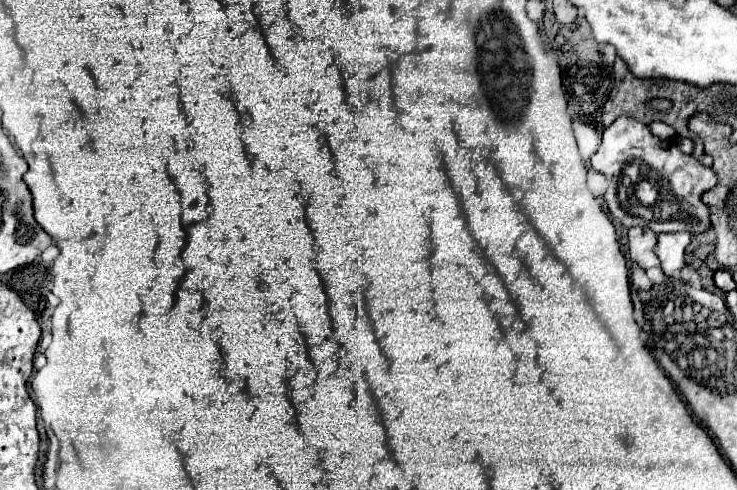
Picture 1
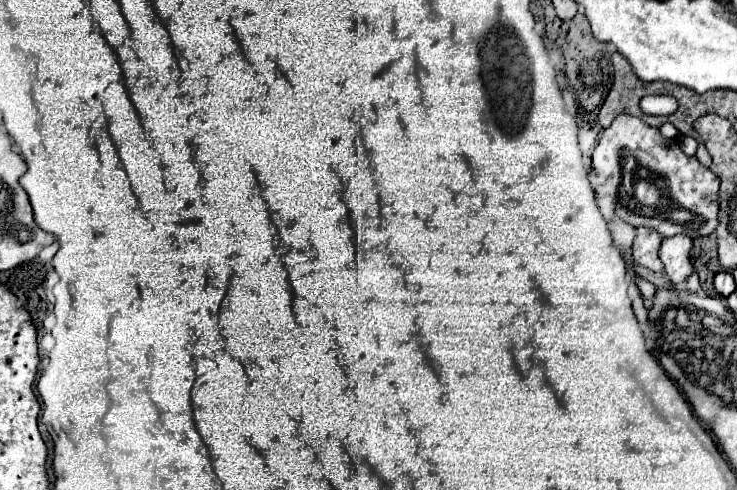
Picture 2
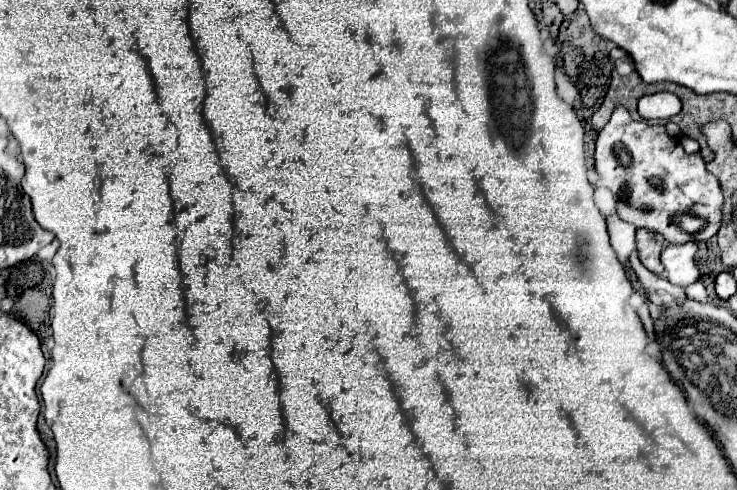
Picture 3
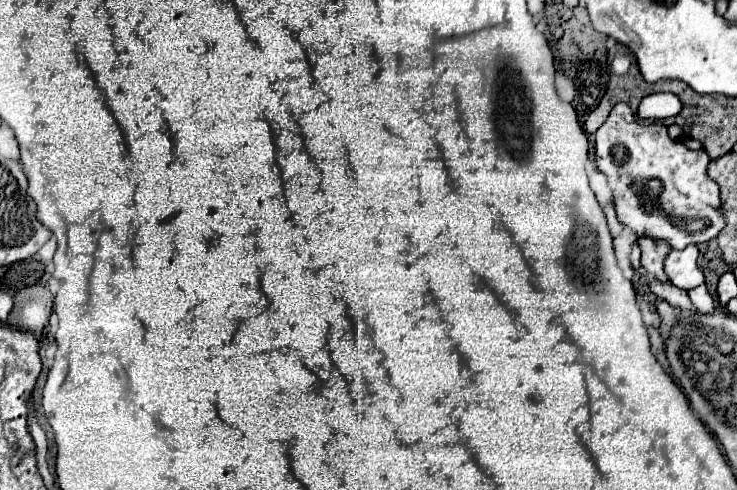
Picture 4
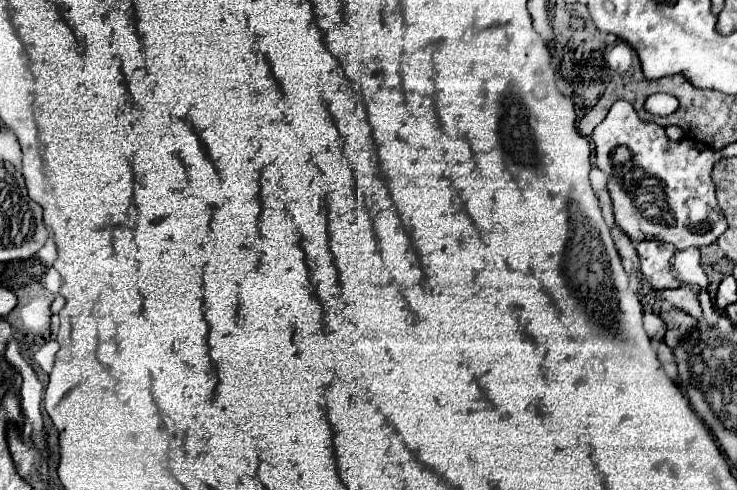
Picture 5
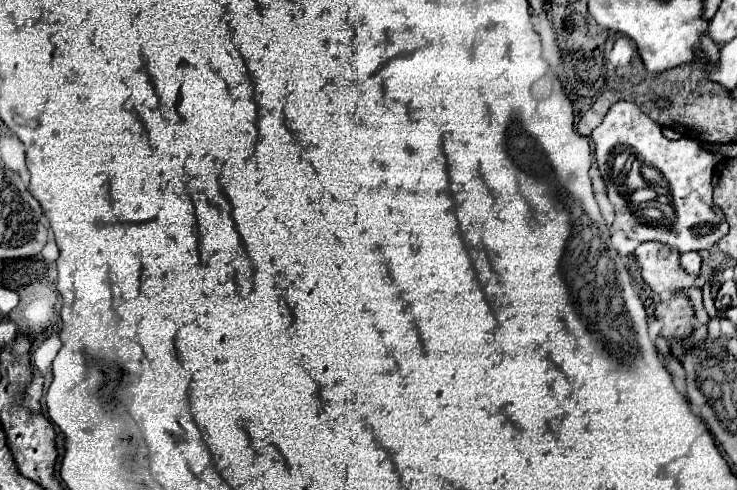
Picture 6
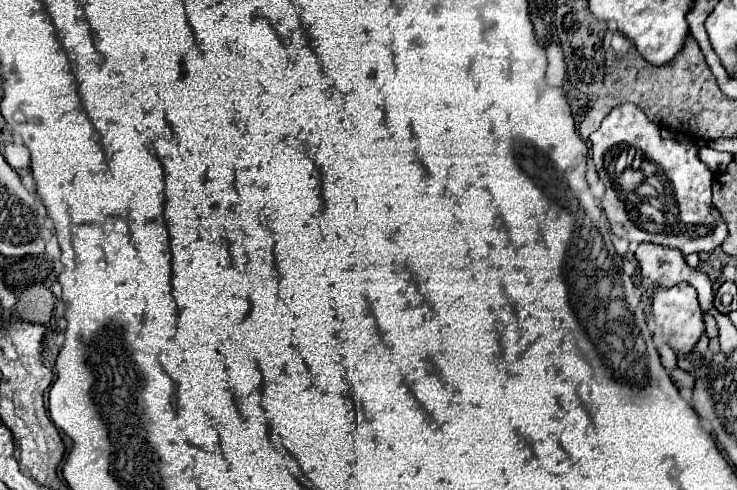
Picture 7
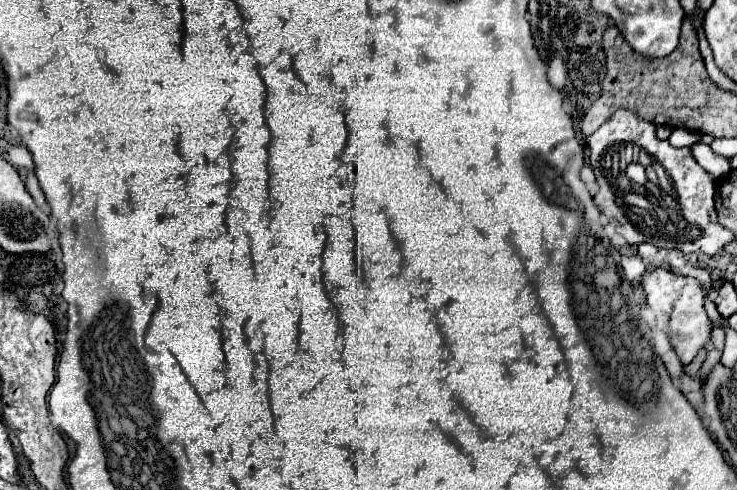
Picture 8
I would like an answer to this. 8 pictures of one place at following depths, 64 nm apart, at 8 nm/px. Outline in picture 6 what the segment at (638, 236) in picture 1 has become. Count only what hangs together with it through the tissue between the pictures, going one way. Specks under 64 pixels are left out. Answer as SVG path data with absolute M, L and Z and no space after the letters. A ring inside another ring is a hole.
M642 242L638 248L636 248L636 260L640 262L642 278L654 292L670 294L690 286L702 288L700 278L688 276L680 268L678 250L670 250L662 242Z

